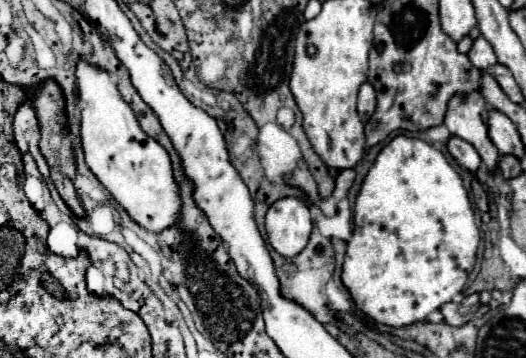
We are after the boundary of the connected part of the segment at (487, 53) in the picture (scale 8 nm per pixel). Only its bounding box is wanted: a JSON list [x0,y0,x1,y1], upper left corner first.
[468,36,498,70]

